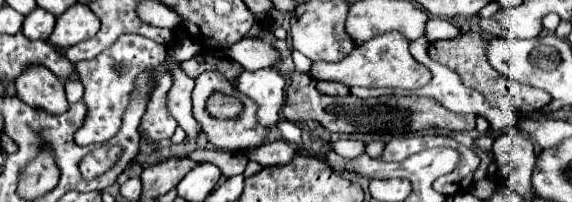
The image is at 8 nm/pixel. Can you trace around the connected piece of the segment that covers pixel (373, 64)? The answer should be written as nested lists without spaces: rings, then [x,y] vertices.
[[[385,33],[374,37],[360,47],[355,47],[345,59],[337,63],[325,63],[325,61],[313,63],[309,75],[315,77],[317,81],[339,81],[347,87],[359,85],[359,87],[401,87],[401,89],[417,89],[431,79],[429,69],[425,69],[411,57],[409,41],[399,33]]]

